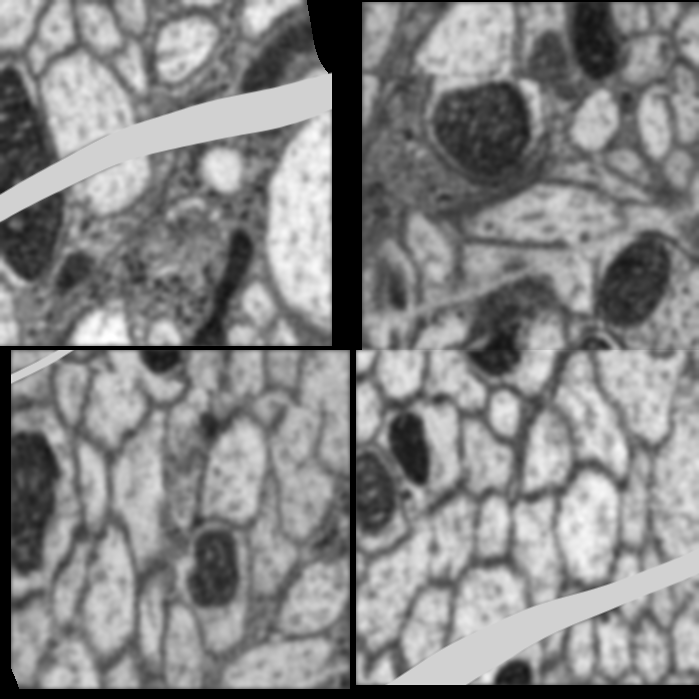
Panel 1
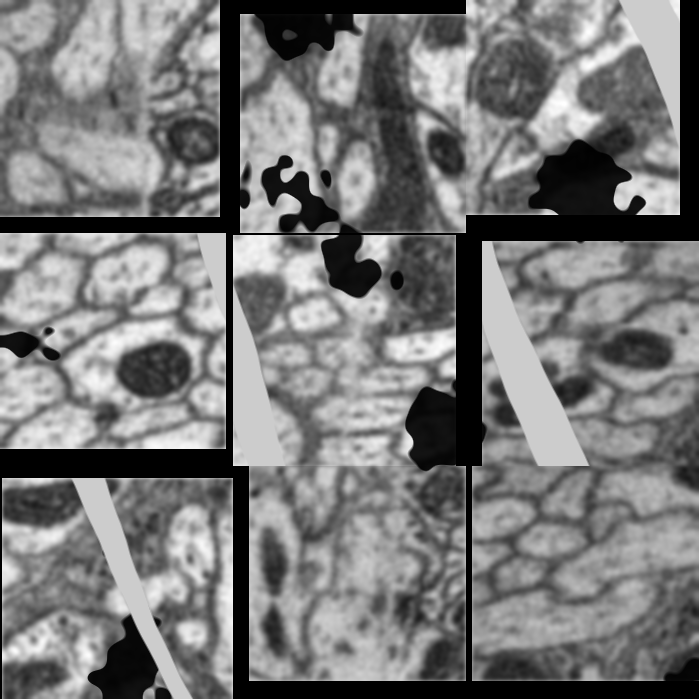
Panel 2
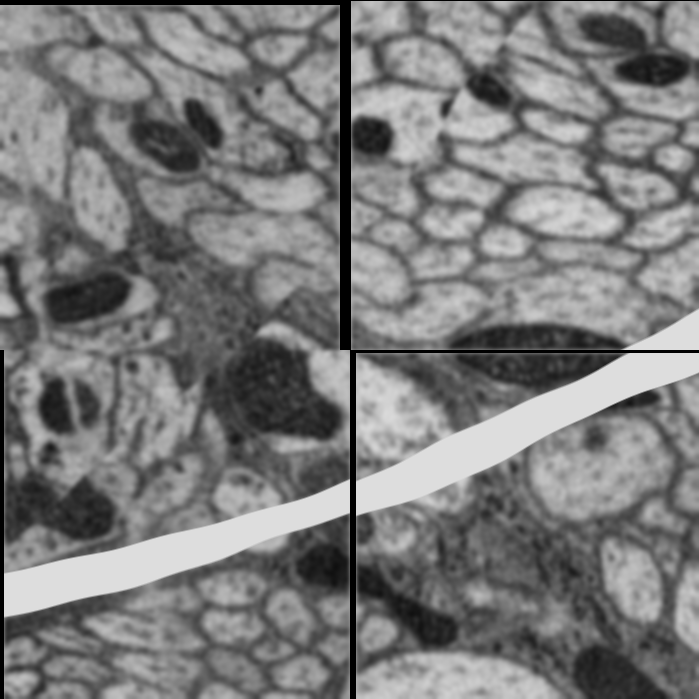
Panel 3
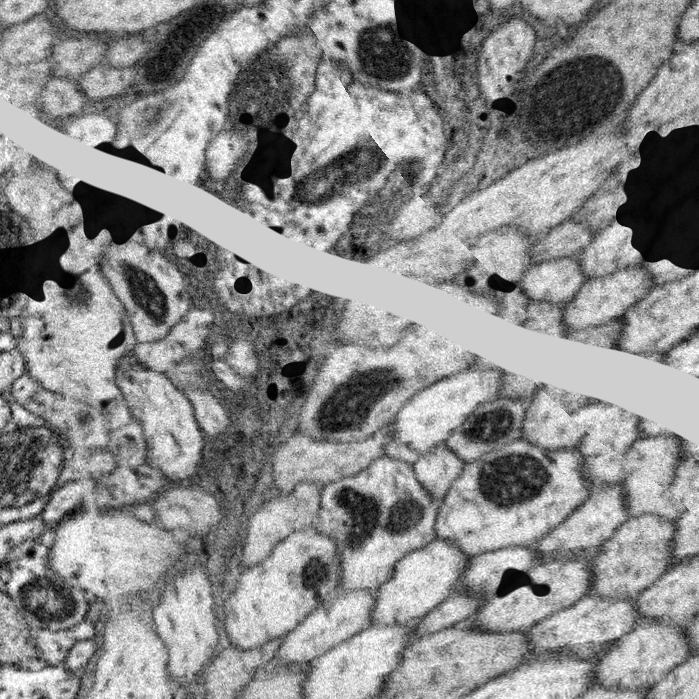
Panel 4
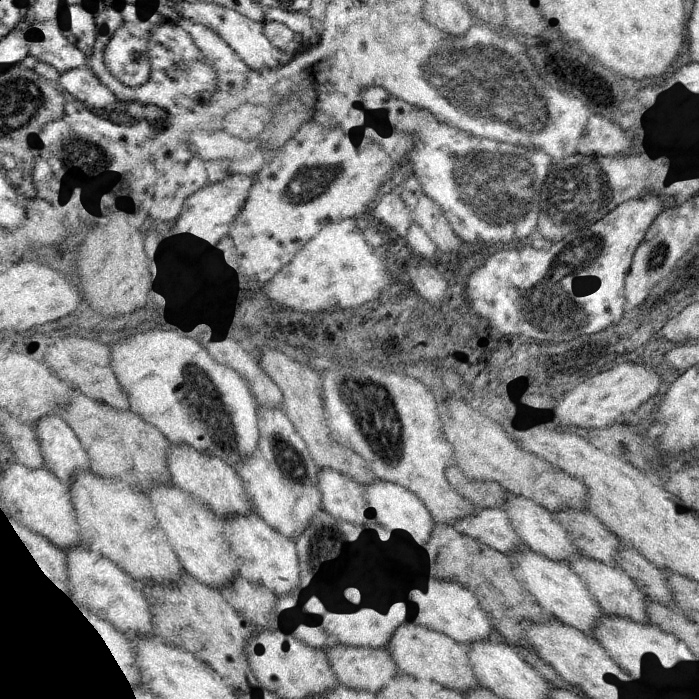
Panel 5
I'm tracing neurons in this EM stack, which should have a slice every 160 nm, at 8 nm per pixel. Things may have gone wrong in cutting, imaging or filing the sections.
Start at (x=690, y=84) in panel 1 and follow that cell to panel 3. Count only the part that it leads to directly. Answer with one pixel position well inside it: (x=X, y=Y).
(x=273, y=648)

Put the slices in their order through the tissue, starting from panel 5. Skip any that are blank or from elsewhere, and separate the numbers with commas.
5, 2, 4, 3, 1

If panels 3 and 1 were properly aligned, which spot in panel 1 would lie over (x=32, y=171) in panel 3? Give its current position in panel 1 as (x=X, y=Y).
(x=276, y=680)

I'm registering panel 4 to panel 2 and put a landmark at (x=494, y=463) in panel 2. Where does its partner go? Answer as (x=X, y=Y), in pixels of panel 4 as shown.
(x=404, y=424)

